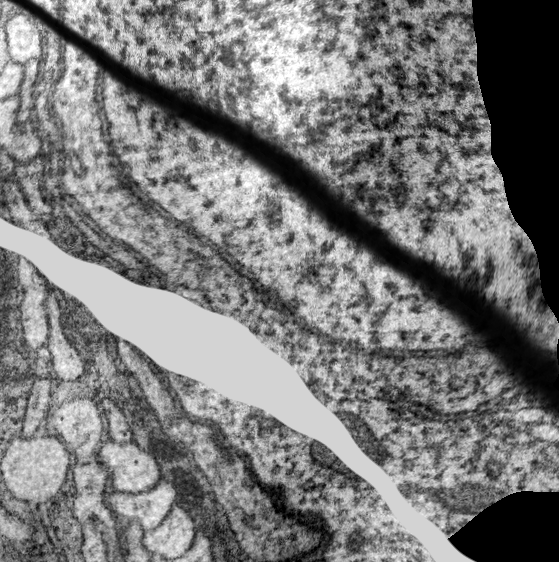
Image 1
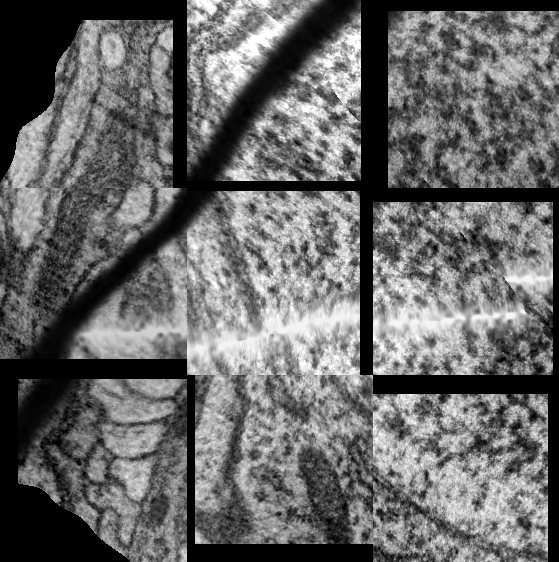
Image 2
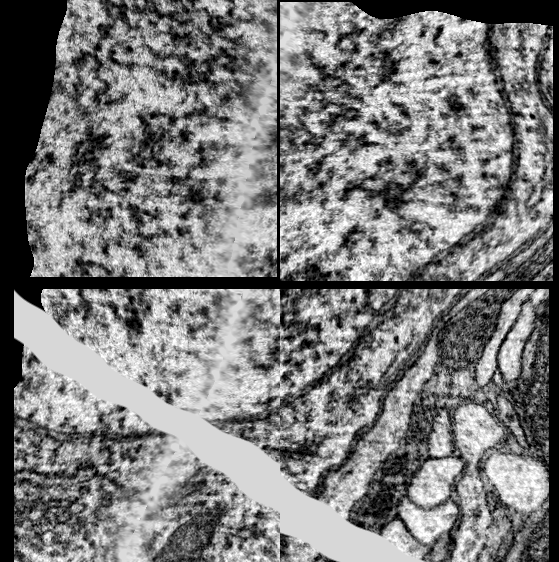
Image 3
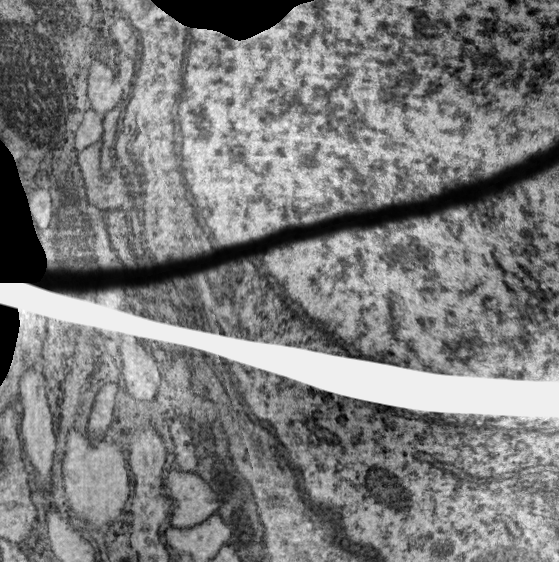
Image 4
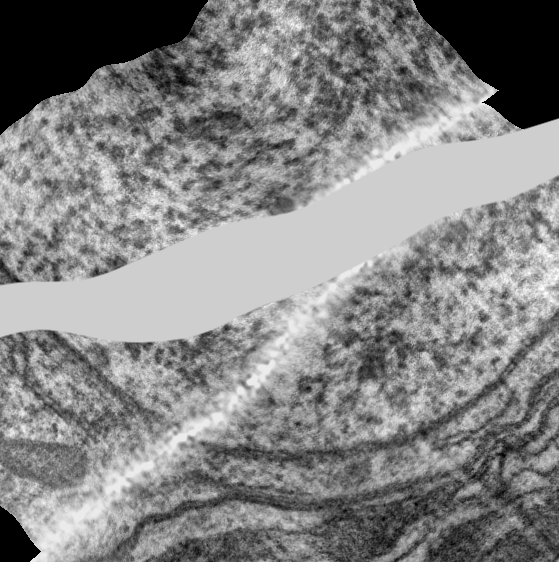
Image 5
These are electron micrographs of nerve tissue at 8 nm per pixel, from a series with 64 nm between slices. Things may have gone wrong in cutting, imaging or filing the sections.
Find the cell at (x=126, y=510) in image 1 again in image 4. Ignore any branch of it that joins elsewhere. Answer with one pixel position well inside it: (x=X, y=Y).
(x=202, y=542)

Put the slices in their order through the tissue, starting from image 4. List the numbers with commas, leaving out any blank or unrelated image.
4, 1, 2, 3, 5

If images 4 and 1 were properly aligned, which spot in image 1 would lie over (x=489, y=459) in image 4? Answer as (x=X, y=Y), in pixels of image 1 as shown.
(x=469, y=384)

